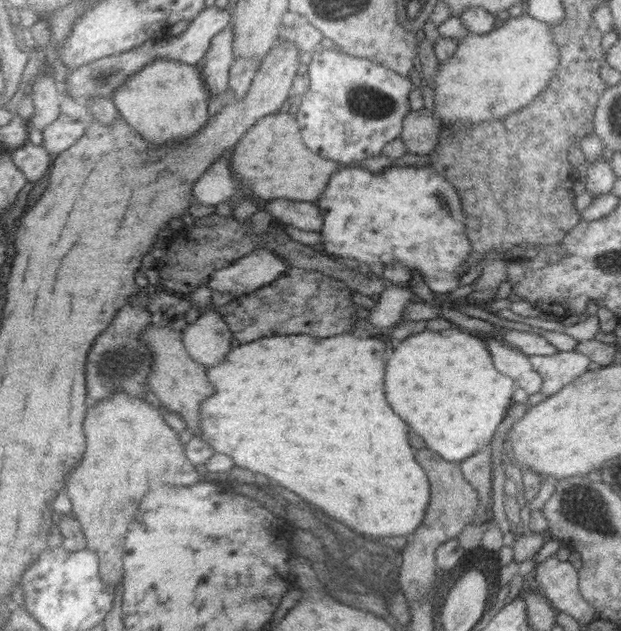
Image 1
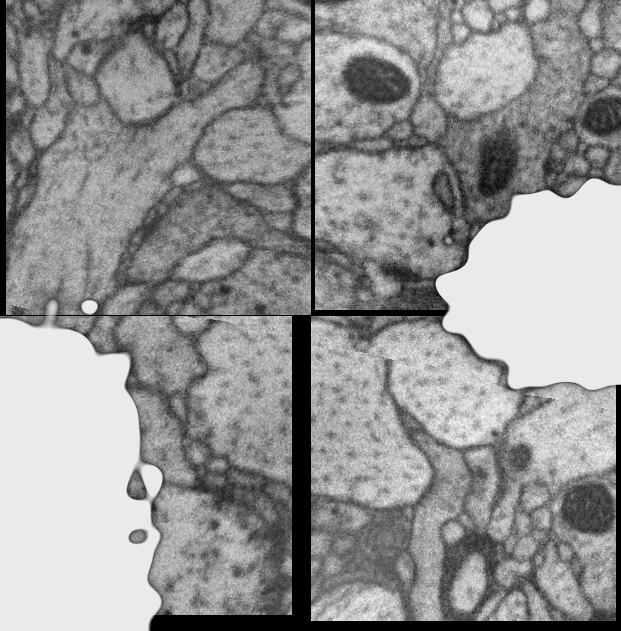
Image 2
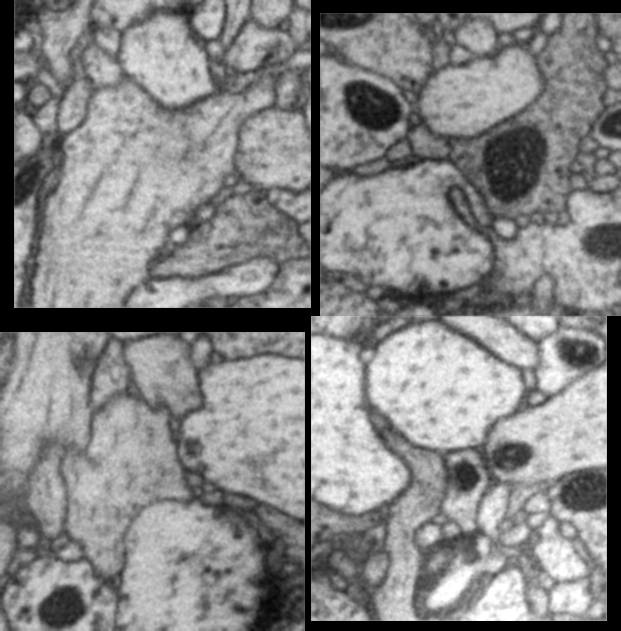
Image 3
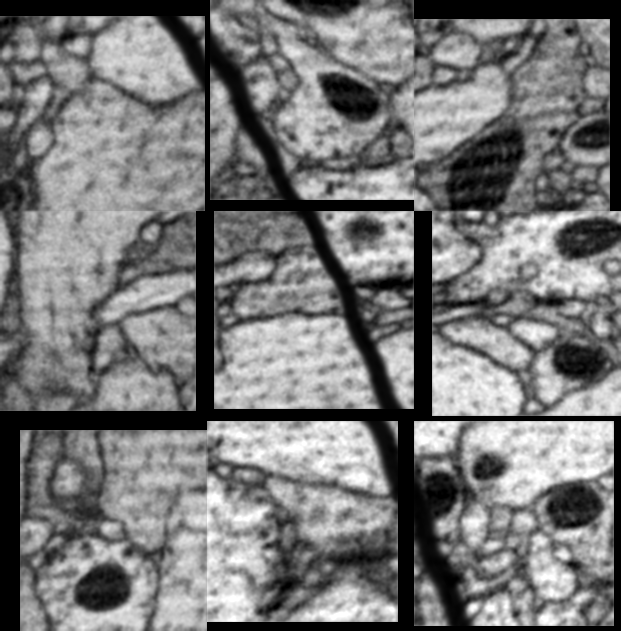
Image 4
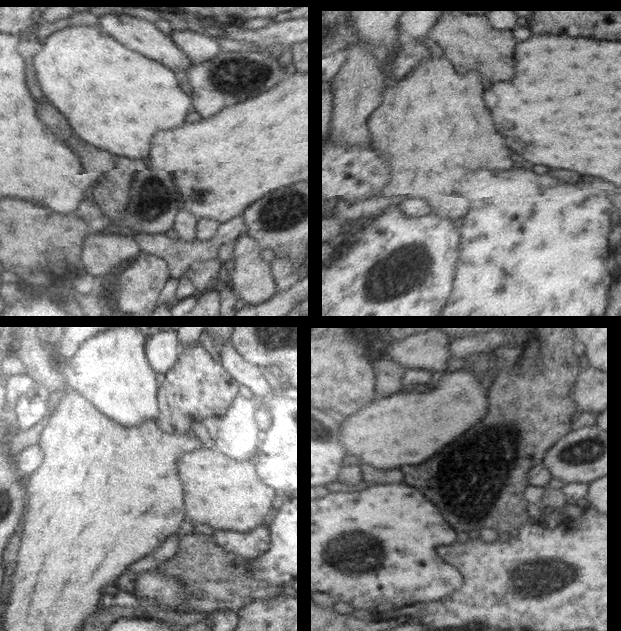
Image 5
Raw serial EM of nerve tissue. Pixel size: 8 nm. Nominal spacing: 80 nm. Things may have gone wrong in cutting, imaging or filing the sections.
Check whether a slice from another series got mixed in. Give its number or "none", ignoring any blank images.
none

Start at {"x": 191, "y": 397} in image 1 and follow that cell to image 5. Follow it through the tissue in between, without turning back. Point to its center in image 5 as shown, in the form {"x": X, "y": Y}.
{"x": 470, "y": 43}

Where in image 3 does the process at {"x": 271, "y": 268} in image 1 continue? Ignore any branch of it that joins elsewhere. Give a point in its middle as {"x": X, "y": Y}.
{"x": 163, "y": 296}

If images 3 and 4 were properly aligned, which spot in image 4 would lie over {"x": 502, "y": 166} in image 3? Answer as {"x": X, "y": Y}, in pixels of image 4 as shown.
{"x": 470, "y": 186}

